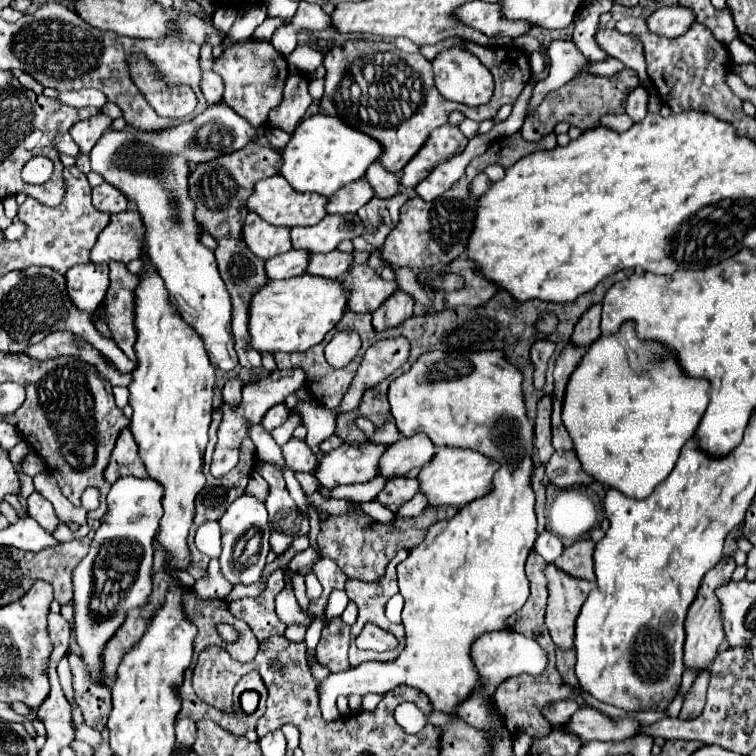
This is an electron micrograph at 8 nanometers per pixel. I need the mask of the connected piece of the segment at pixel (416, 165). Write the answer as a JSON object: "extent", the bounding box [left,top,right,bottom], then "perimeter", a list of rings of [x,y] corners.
{"extent":[400,124,468,188],"perimeter":[[[444,124],[436,128],[436,132],[428,136],[426,144],[416,152],[416,156],[402,168],[400,186],[414,188],[434,170],[434,166],[452,158],[454,154],[460,154],[466,148],[466,144],[468,138],[456,126]]]}

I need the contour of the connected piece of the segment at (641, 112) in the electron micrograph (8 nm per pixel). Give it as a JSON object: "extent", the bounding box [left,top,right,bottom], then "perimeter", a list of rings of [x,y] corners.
{"extent":[626,86,648,122],"perimeter":[[[638,86],[636,90],[630,92],[628,96],[628,106],[626,106],[626,114],[634,120],[634,122],[642,122],[646,116],[646,102],[648,102],[648,92]]]}

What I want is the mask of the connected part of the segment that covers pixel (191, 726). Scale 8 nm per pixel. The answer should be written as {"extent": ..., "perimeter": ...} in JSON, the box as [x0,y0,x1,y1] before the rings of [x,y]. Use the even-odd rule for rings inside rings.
{"extent":[176,720,196,748],"perimeter":[[[176,720],[176,748],[192,746],[196,740],[196,724],[194,720]]]}

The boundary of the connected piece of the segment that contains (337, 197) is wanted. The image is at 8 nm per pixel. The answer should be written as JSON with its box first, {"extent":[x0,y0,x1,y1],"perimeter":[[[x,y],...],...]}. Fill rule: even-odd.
{"extent":[326,178,372,214],"perimeter":[[[364,178],[346,184],[338,192],[334,192],[328,198],[326,212],[328,214],[348,214],[348,212],[358,212],[368,200],[372,198],[372,188],[368,188],[368,182]]]}

